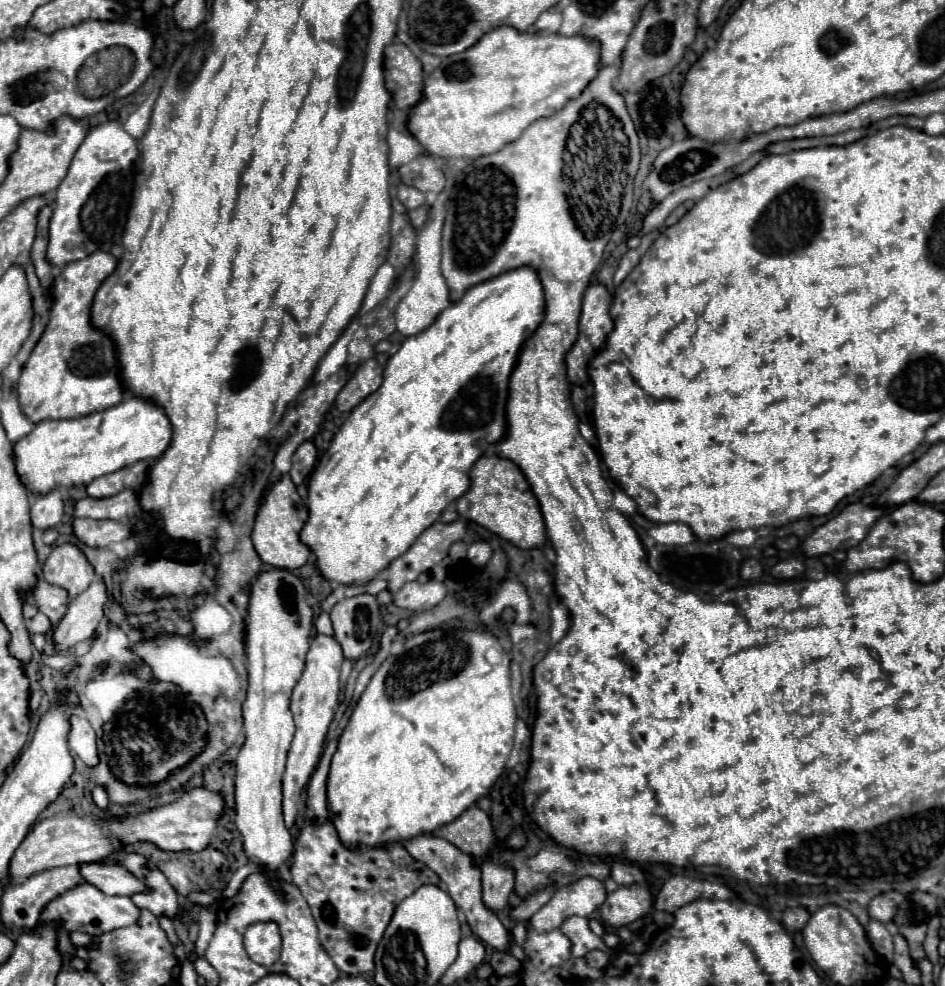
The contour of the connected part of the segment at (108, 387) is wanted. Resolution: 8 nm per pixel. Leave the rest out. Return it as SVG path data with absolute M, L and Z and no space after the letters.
M106 251L70 261L54 281L50 323L34 347L18 383L18 403L32 423L44 419L72 419L108 409L122 401L126 389L116 359L116 343L90 321L90 307L98 285L116 269L118 259Z

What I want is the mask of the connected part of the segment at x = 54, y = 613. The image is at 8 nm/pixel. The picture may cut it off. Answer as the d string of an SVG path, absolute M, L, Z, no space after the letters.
M38 581L38 585L34 587L34 601L38 603L40 611L56 625L66 613L70 597L66 589L46 583L46 581Z

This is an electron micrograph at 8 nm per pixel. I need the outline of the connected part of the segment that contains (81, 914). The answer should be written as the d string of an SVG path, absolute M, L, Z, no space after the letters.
M80 883L78 887L70 889L68 893L64 893L62 897L50 903L50 919L60 923L64 931L82 931L92 937L104 935L108 931L114 931L126 925L134 925L138 917L140 917L140 909L132 903L130 897L110 897L88 883Z

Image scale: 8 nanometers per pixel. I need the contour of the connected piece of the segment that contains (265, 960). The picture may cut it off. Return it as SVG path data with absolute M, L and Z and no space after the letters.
M256 923L244 931L244 949L248 957L264 967L270 967L280 957L280 931L274 923Z

